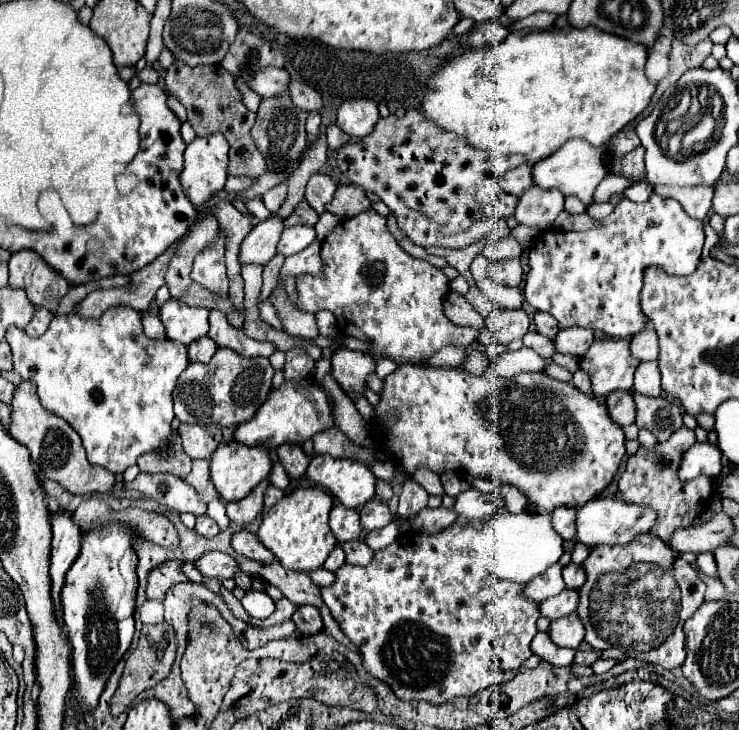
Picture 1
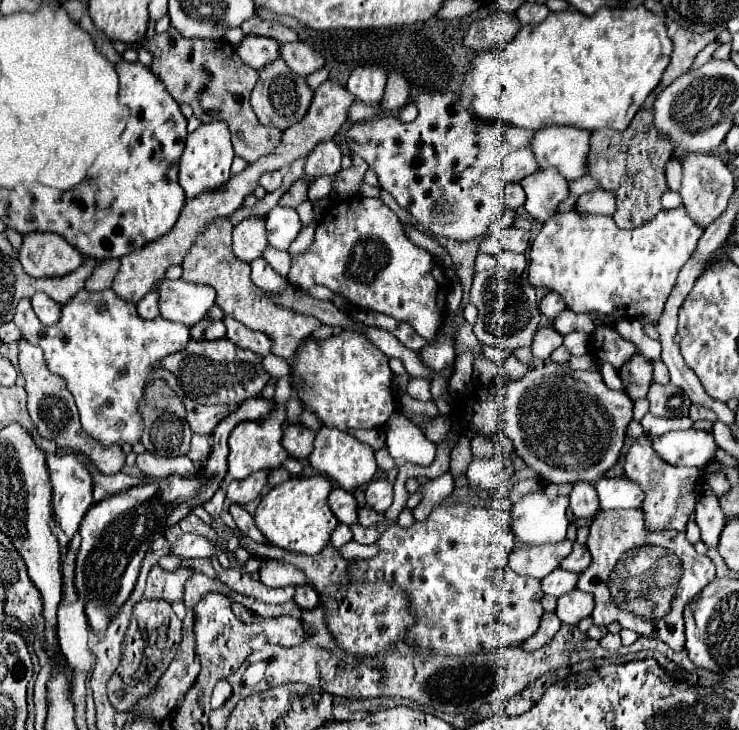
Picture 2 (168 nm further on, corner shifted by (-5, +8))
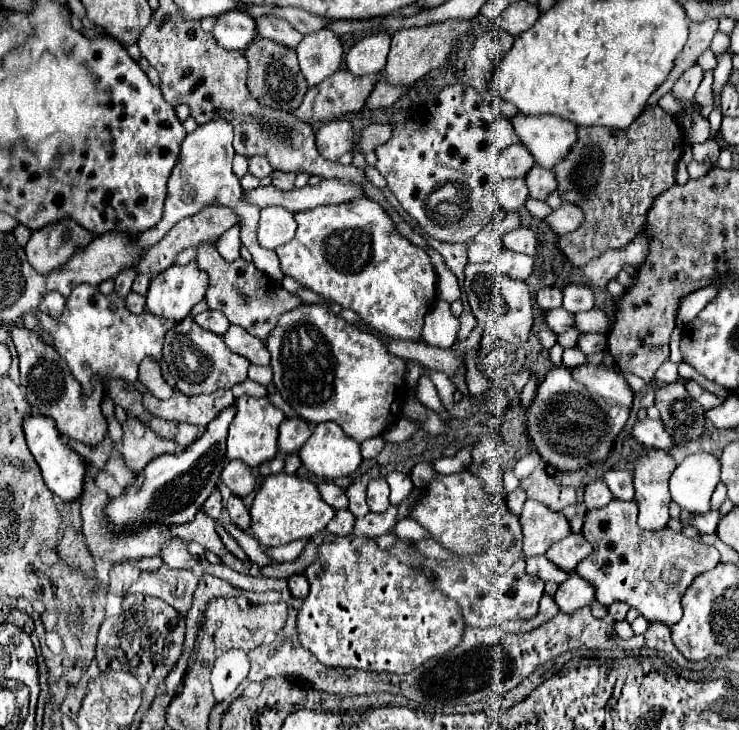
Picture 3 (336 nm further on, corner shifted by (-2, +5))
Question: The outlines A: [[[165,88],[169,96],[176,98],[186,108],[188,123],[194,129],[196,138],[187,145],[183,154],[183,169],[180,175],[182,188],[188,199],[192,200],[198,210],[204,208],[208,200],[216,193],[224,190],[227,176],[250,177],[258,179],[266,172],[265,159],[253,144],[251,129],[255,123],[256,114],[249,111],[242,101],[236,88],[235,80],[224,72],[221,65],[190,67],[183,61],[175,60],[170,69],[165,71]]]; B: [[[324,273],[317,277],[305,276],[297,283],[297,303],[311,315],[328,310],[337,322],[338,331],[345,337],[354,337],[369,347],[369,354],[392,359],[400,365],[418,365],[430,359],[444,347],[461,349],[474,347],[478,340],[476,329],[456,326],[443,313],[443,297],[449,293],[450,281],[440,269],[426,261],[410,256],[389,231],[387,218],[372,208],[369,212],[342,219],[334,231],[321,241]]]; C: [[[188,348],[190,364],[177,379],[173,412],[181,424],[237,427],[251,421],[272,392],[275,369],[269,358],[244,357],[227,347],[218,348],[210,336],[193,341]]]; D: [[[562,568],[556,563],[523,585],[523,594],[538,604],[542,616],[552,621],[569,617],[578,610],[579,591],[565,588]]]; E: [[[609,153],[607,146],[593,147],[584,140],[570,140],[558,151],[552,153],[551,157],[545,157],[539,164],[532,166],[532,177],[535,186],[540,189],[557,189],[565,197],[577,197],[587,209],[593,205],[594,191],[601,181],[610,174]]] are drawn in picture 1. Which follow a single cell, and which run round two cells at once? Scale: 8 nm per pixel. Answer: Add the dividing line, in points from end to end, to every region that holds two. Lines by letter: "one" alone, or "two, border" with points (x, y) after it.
A: two, border (196, 136), (207, 136), (216, 132), (223, 135), (229, 145), (227, 175)
B: one
C: two, border (219, 348), (206, 363), (191, 362)
D: two, border (565, 588), (556, 596), (551, 596), (538, 604)
E: one

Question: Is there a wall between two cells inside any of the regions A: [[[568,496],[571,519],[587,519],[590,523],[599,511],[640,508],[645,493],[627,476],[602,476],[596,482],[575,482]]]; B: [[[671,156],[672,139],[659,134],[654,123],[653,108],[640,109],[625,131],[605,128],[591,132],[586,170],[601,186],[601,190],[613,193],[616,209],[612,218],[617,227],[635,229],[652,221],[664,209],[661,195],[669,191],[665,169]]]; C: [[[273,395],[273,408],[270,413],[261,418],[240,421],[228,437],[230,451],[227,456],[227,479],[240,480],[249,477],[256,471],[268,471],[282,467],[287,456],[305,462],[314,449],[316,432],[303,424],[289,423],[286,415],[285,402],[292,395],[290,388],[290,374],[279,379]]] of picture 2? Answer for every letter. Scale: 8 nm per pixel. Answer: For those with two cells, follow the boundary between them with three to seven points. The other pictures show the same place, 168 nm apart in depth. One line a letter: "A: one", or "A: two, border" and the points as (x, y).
A: two, border (595, 482), (594, 486), (600, 510)
B: one
C: two, border (288, 422), (283, 428), (281, 438), (282, 447), (288, 455)

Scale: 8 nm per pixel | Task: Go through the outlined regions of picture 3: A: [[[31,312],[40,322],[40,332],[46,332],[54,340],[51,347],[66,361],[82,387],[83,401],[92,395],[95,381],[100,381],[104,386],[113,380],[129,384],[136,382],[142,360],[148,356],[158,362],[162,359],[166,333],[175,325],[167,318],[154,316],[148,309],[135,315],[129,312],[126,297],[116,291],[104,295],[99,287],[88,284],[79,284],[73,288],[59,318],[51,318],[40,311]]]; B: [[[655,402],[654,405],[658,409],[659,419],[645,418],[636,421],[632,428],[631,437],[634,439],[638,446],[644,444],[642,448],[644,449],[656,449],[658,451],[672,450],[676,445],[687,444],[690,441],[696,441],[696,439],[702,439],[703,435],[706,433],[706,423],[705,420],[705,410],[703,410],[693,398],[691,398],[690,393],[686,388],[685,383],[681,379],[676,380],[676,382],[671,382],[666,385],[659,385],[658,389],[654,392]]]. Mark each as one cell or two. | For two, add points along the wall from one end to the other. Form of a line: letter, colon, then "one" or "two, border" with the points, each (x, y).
A: one
B: two, border (659, 419), (665, 431), (676, 444)

